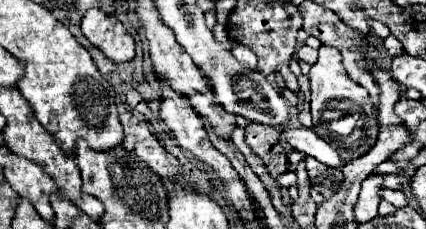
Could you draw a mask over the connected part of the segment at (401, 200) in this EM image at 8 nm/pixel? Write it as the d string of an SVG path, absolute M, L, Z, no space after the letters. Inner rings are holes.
M384 190L384 198L386 198L390 204L394 204L396 208L404 208L404 206L408 206L408 200L406 200L404 192L396 192L396 190Z

